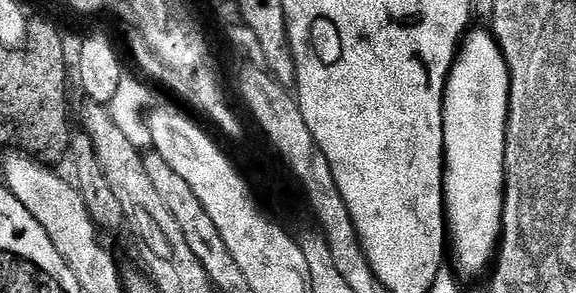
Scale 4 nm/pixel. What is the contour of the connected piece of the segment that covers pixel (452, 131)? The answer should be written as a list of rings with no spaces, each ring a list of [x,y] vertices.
[[[486,27],[475,28],[464,35],[455,54],[455,60],[451,63],[451,73],[447,75],[447,89],[443,95],[443,207],[445,209],[445,227],[449,233],[449,256],[455,259],[454,271],[460,277],[479,276],[492,267],[497,255],[497,249],[501,244],[503,234],[503,198],[505,195],[504,178],[504,144],[507,141],[507,110],[509,94],[511,93],[511,71],[507,69],[507,63],[499,49],[499,42]]]

